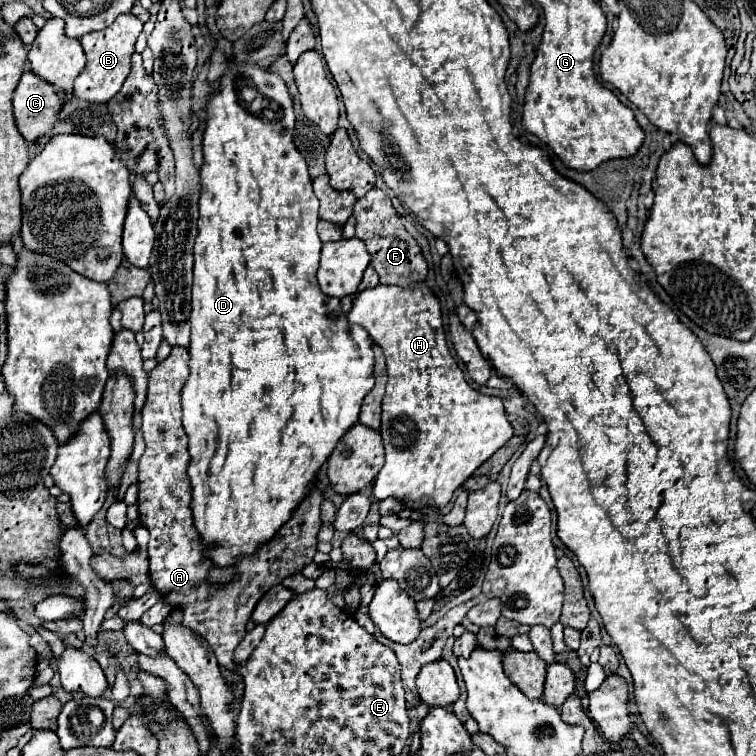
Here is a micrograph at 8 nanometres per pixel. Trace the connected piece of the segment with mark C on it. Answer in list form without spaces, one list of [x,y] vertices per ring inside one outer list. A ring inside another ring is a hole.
[[[25,70],[13,92],[15,122],[29,146],[35,146],[35,138],[45,134],[55,124],[55,114],[61,110],[61,98],[49,82]]]

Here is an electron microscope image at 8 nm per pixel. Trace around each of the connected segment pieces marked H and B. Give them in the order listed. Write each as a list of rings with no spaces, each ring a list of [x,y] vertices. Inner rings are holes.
[[[419,282],[411,288],[379,284],[359,292],[353,300],[349,322],[361,324],[365,330],[369,330],[371,338],[381,346],[387,360],[389,382],[383,396],[381,418],[385,466],[375,478],[373,496],[377,500],[393,496],[407,506],[413,506],[421,498],[433,498],[435,508],[443,510],[449,504],[453,492],[463,486],[463,482],[513,436],[513,426],[507,420],[503,400],[473,390],[463,378],[461,368],[447,348],[439,300],[425,282]]]
[[[129,12],[129,14],[121,14],[109,28],[85,34],[81,38],[81,44],[87,54],[87,66],[75,80],[73,94],[89,102],[99,102],[99,104],[109,102],[121,90],[125,78],[129,76],[131,56],[135,52],[135,40],[141,34],[141,30],[143,30],[143,22]]]

